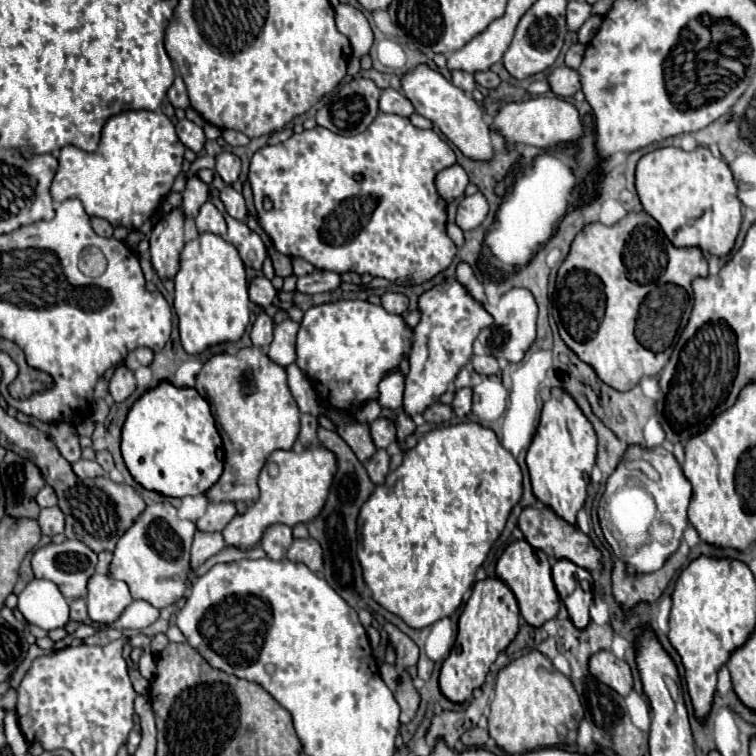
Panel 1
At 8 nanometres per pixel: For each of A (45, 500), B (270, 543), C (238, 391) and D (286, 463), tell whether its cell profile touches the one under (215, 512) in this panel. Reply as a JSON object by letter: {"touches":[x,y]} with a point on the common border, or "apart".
{"A":"apart","B":"apart","C":{"touches":[222,501]},"D":{"touches":[228,523]}}

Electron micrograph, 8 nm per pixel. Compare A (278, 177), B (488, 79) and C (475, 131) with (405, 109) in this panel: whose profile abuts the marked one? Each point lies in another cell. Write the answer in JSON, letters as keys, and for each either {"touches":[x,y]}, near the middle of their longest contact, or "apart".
{"A":{"touches":[394,114]},"B":"apart","C":{"touches":[408,99]}}

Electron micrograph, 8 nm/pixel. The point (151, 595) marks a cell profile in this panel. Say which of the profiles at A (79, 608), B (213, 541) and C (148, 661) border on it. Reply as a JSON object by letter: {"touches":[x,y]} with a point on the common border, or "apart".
{"A":"apart","B":{"touches":[189,551]},"C":"apart"}

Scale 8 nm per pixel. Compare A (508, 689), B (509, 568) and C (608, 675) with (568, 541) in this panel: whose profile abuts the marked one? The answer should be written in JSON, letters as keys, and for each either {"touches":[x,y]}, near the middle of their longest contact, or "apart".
{"A":"apart","B":{"touches":[529,544]},"C":"apart"}

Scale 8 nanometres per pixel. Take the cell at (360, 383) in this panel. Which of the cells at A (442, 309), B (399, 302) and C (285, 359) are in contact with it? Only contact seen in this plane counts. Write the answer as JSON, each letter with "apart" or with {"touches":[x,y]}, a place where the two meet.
{"A":{"touches":[410,342]},"B":{"touches":[389,312]},"C":{"touches":[295,343]}}

